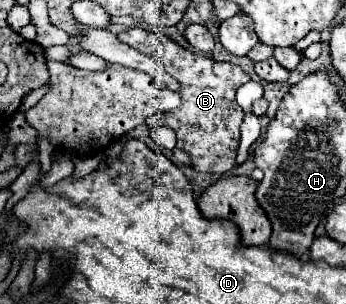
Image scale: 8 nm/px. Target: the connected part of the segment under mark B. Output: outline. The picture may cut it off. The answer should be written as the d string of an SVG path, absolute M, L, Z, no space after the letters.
M131 27L117 33L117 39L159 61L159 65L163 65L163 69L171 77L175 77L175 81L181 85L179 87L181 105L173 111L151 117L147 121L149 127L157 125L171 127L177 133L177 147L189 153L193 169L201 173L221 173L221 175L229 173L237 165L236 150L239 146L240 126L244 119L244 111L235 101L235 91L251 77L239 65L219 63L203 53L187 51L169 37L149 29Z

